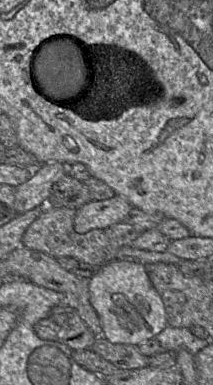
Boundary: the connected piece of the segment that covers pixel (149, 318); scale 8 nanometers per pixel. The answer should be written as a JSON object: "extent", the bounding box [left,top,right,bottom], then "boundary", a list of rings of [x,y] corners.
{"extent":[88,259,168,347],"boundary":[[[114,259],[98,269],[88,288],[89,301],[101,322],[102,336],[113,344],[138,347],[168,326],[162,298],[151,283],[146,266],[140,263]]]}

